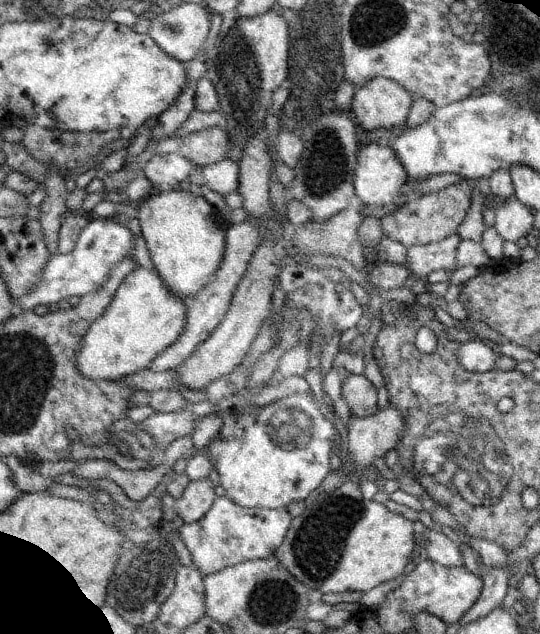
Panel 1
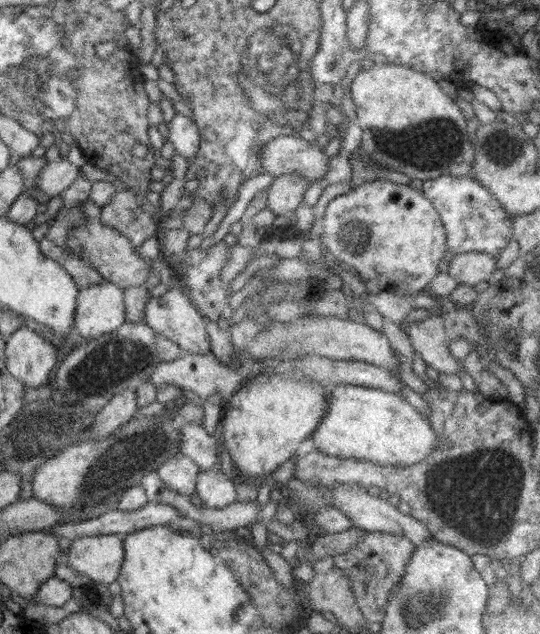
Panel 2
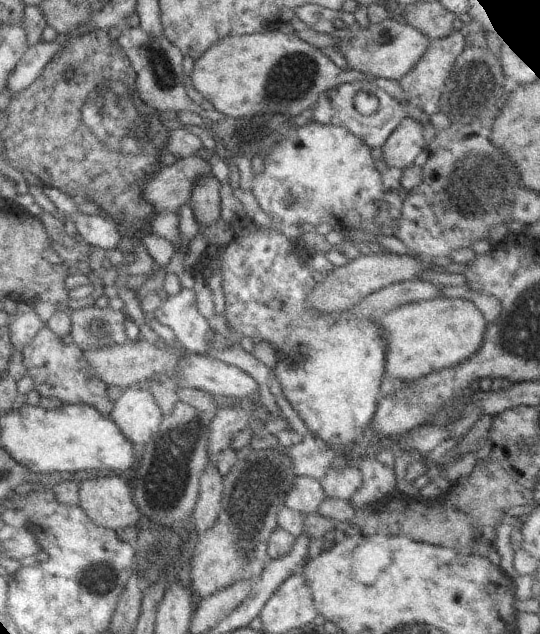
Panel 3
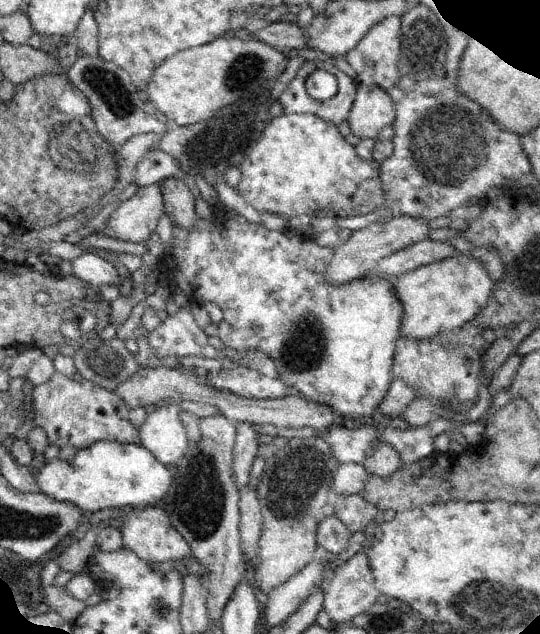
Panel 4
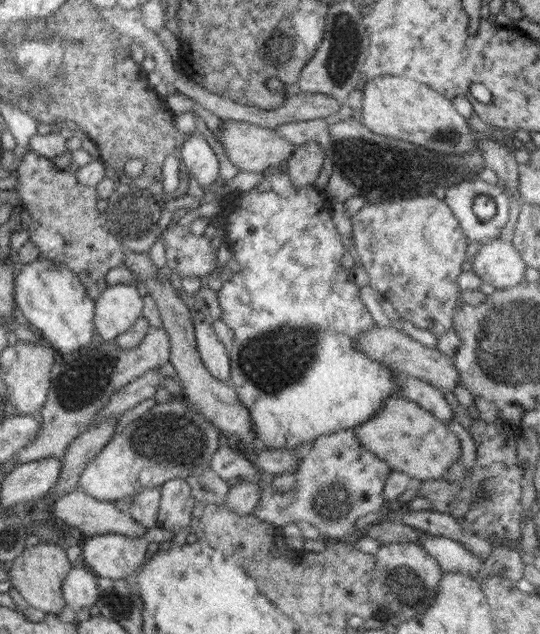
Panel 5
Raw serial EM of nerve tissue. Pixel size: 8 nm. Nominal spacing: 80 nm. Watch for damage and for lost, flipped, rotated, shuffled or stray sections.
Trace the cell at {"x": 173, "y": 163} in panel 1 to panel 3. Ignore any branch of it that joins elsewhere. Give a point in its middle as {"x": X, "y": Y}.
{"x": 343, "y": 481}

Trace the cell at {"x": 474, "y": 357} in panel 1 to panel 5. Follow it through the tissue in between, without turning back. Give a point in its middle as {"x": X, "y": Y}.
{"x": 201, "y": 162}

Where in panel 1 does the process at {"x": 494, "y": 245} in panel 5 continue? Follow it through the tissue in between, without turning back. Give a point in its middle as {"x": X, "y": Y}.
{"x": 197, "y": 497}

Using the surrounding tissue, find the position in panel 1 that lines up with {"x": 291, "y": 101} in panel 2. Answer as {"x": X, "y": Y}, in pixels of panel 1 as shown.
{"x": 432, "y": 461}

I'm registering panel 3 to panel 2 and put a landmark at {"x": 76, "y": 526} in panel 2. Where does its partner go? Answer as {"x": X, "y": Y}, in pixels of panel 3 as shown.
{"x": 248, "y": 601}

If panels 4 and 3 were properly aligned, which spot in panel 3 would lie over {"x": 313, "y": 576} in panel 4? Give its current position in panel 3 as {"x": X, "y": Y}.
{"x": 259, "y": 580}

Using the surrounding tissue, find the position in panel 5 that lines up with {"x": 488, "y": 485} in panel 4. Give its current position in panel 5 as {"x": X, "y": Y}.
{"x": 280, "y": 592}

